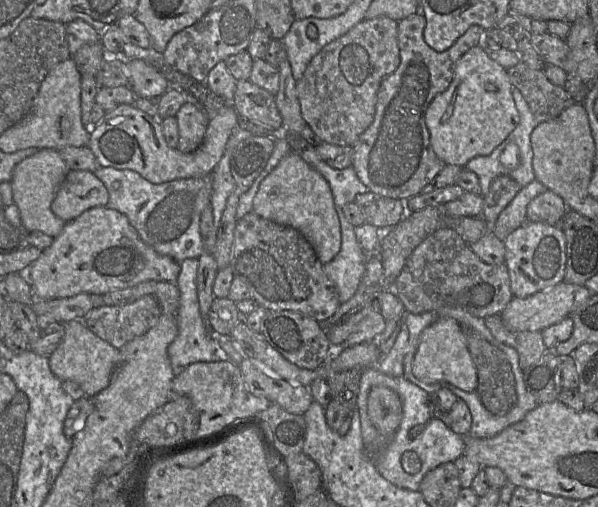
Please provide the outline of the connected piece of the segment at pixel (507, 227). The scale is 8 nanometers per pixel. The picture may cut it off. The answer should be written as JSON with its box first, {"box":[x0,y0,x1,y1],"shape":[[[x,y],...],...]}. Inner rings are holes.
{"box":[492,180,547,241],"shape":[[[537,180],[523,187],[499,214],[496,223],[492,227],[494,235],[499,240],[504,241],[510,233],[528,222],[528,204],[546,190],[547,188]]]}

